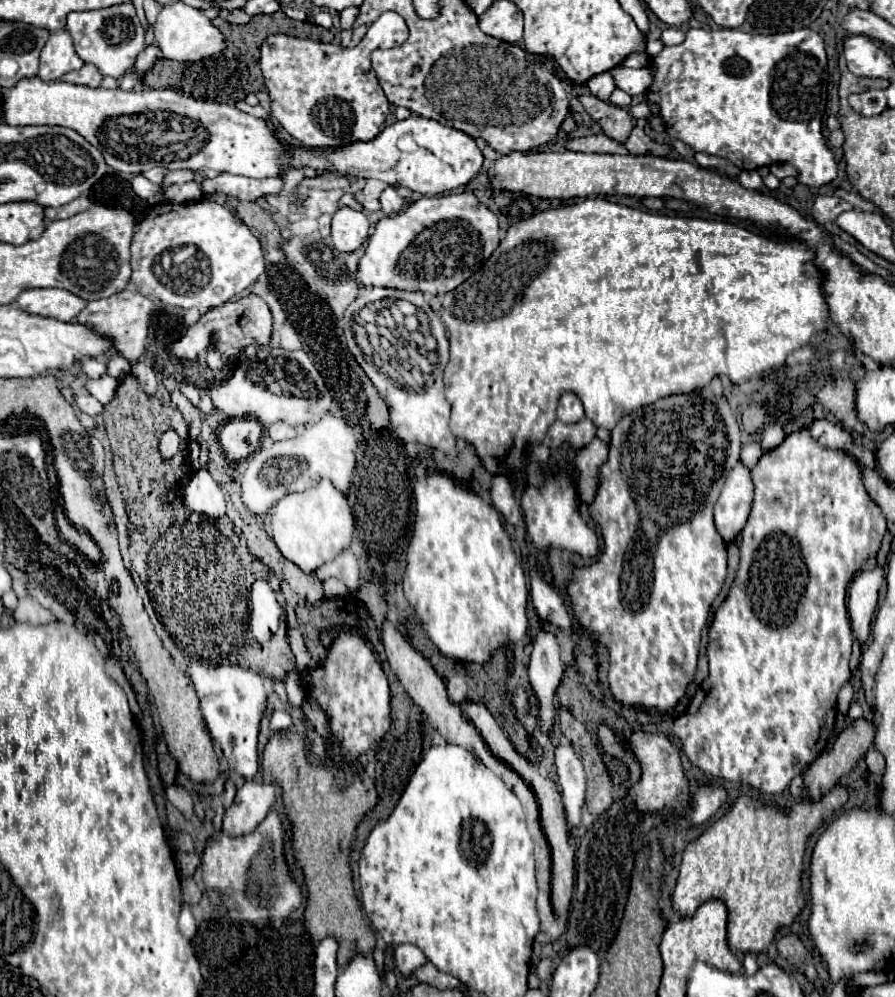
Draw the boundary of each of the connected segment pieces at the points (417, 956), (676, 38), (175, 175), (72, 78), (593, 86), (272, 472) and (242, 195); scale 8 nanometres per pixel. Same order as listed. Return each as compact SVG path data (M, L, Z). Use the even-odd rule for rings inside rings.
M406 943L406 945L398 945L396 947L394 961L396 961L396 967L402 973L402 977L408 979L422 963L426 963L426 955L416 945Z
M671 27L664 30L661 34L660 40L665 46L673 46L682 43L685 39L685 32L680 28ZM672 44L672 45L668 45Z
M182 169L182 171L170 171L170 173L166 175L164 183L162 183L162 189L166 189L168 185L174 185L174 183L178 183L178 185L188 183L188 181L192 181L192 179L194 179L194 173L188 171L188 169Z
M84 65L78 71L70 71L70 73L62 75L60 81L68 81L68 83L74 83L74 85L86 85L86 87L100 87L102 75L94 65Z
M610 73L596 75L596 77L592 77L586 85L588 85L590 93L596 95L598 99L602 99L602 101L608 101L608 97L612 95L612 91L614 91L614 87L616 87L616 85L614 85L614 79L612 79Z
M330 413L322 417L318 423L306 427L304 433L296 435L294 439L286 439L280 443L264 443L260 451L256 451L248 459L248 467L242 475L242 501L248 507L248 511L252 511L254 515L262 515L290 491L304 491L306 487L314 487L322 477L330 479L334 487L346 493L350 487L354 465L354 431L342 419Z
M220 173L214 179L204 179L202 181L204 195L224 193L224 195L236 197L240 201L256 201L258 197L278 193L280 189L282 189L282 177L250 179L250 177L238 177L238 175Z

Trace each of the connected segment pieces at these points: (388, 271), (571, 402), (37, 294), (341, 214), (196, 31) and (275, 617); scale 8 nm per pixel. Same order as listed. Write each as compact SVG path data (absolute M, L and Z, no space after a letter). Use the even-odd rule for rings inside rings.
M472 193L422 197L406 211L376 223L354 273L358 287L390 287L400 291L448 293L462 285L500 243L496 215Z
M564 393L564 395L560 397L556 415L558 415L558 419L560 419L562 423L578 423L580 419L586 417L584 407L582 407L582 401L580 401L574 393Z
M26 289L16 299L16 305L26 313L72 321L86 307L86 301L66 289Z
M342 207L332 217L332 243L338 251L350 253L368 239L368 219L362 211Z
M176 1L172 5L162 7L158 21L154 25L156 43L166 59L172 61L200 61L206 57L212 57L220 51L226 51L226 37L224 33L212 25L208 17L200 9L194 9L182 1Z
M258 579L252 585L250 597L250 627L258 641L268 641L282 621L282 607L272 587Z

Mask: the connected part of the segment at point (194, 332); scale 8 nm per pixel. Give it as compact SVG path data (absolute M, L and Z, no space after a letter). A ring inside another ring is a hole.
M244 295L236 301L222 303L222 307L214 307L214 311L206 311L194 325L186 325L180 339L168 343L168 351L180 359L182 363L198 361L198 357L204 357L204 349L210 343L216 343L224 363L230 363L230 357L244 351L248 345L268 345L272 337L272 313L268 303L258 295Z

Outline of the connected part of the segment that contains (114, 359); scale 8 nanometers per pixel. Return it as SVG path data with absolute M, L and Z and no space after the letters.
M112 351L112 353L110 353L110 361L108 361L108 373L110 373L116 381L120 381L122 375L128 375L130 371L132 371L132 365L130 365L122 355L118 355L116 351Z

